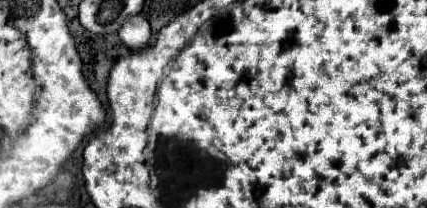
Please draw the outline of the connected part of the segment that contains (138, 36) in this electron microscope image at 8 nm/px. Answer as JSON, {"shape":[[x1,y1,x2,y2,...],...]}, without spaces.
{"shape":[[133,16,119,30,119,38,129,50,143,50,151,40,151,26,143,16]]}

